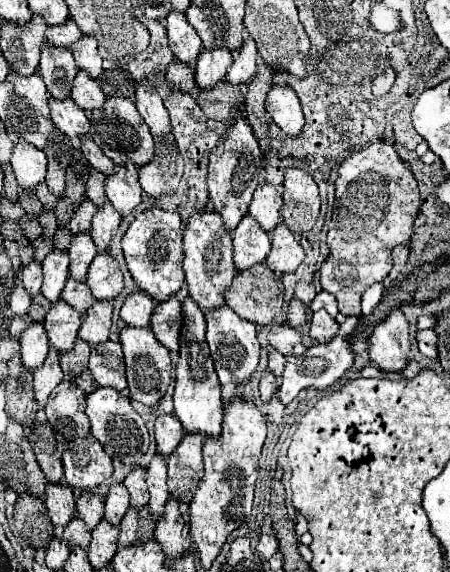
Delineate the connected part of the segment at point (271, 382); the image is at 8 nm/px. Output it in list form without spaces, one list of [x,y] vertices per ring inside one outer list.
[[[265,372],[261,378],[261,384],[259,384],[259,390],[261,390],[261,400],[269,402],[273,398],[273,394],[279,390],[277,378],[271,372]]]

